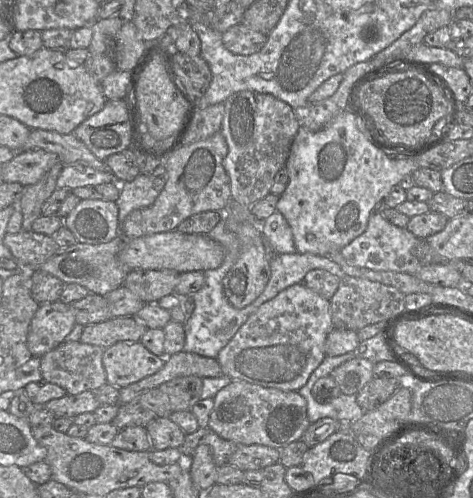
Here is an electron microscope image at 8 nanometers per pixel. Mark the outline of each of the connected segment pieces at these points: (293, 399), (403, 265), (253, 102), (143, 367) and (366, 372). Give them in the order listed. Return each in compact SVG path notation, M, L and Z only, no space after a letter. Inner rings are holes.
M234 379L214 396L213 401L208 427L220 437L239 445L283 448L300 440L310 424L306 400L297 391L282 391Z
M374 212L369 220L368 220L368 224L367 224L367 228L366 230L357 238L355 238L352 242L350 242L348 245L346 245L345 247L343 247L341 249L341 254L343 255L343 257L346 259L346 261L348 263L350 263L351 265L354 266L358 266L358 267L363 267L363 268L368 268L371 270L376 270L376 271L394 271L394 272L400 272L400 273L406 273L406 274L410 274L410 275L414 275L425 265L429 265L429 264L423 264L422 262L419 261L419 259L413 254L413 250L417 249L417 245L418 242L421 240L425 240L425 239L420 239L418 237L416 237L412 232L410 232L407 228L402 228L402 227L398 227L395 226L393 224L391 224L388 220L384 219L381 215L380 212Z
M239 91L224 102L221 127L228 153L223 166L230 178L231 198L253 204L270 193L276 174L285 168L300 127L293 109L271 94Z
M121 341L104 349L102 361L107 383L122 388L158 372L165 357L153 354L140 342Z
M353 358L335 368L330 376L345 395L356 395L373 377L374 363L365 358Z

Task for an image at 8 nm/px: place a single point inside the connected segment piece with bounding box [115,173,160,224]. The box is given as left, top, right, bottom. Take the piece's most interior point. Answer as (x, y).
(139, 193)

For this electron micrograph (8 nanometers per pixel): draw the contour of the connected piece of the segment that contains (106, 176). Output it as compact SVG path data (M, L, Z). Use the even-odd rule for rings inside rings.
M67 164L57 179L57 188L74 189L113 181L116 179L109 170L96 170L90 166L82 168L78 165Z

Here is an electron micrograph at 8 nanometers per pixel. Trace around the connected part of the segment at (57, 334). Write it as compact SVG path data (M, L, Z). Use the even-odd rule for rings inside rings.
M60 300L40 304L28 330L27 346L34 357L41 357L66 341L75 326L71 305Z

